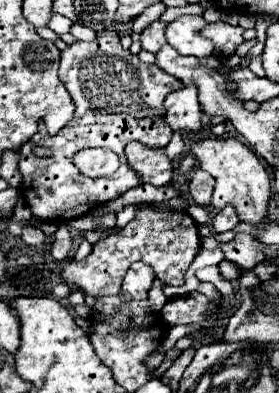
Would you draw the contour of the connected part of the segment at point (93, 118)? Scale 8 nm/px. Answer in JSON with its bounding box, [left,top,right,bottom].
[19,29,183,221]

